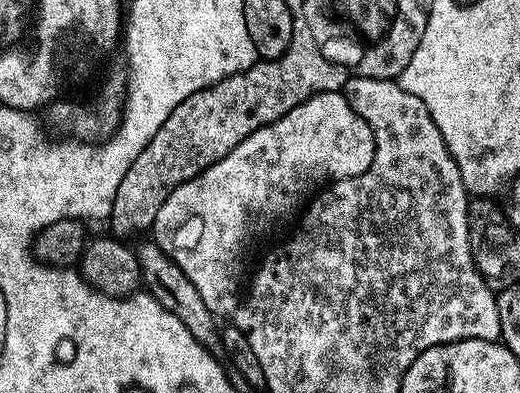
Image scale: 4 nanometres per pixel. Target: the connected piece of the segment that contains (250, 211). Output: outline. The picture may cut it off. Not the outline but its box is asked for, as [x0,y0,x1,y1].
[153,91,375,316]

